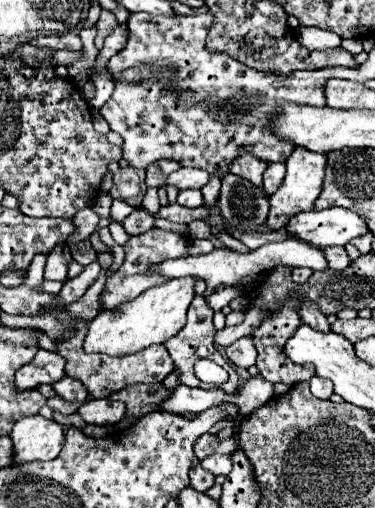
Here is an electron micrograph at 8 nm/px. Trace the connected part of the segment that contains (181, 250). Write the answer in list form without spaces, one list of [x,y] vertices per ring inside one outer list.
[[[151,228],[145,234],[133,236],[125,242],[125,260],[121,264],[119,270],[115,270],[113,274],[109,274],[109,282],[99,298],[101,310],[119,310],[125,302],[135,300],[141,292],[145,292],[151,286],[159,286],[163,282],[167,282],[165,276],[159,276],[159,272],[151,272],[151,266],[161,264],[163,260],[175,260],[179,256],[187,256],[187,248],[185,248],[185,240],[189,242],[189,238],[185,238],[179,232],[167,232],[167,230],[159,230],[159,228]]]

